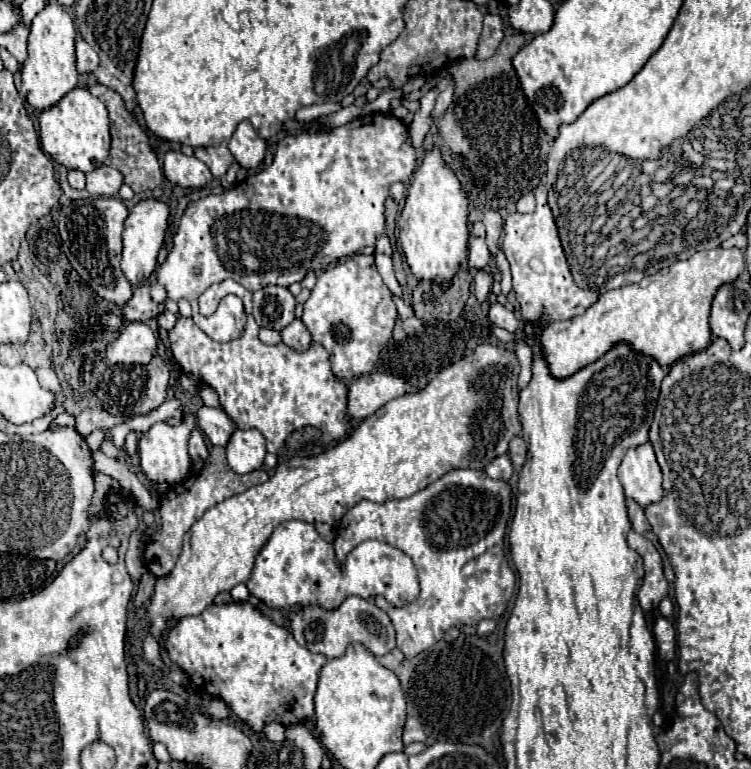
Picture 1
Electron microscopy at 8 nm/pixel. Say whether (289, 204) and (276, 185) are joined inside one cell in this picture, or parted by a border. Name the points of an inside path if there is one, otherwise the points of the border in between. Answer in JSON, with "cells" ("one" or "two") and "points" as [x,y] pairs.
{"cells":"one","points":[[286,194]]}

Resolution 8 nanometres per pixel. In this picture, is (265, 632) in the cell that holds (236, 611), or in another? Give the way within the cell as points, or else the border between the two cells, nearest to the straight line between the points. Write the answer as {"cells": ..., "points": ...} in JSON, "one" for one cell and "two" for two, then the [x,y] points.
{"cells":"one","points":[[249,622]]}

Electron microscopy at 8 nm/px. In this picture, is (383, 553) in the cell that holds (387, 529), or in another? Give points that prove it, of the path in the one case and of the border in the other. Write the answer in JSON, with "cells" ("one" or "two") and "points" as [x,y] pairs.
{"cells":"two","points":[[344,559],[361,542],[378,539],[378,541],[390,544],[392,547],[398,548],[407,554],[415,565],[417,575]]}

